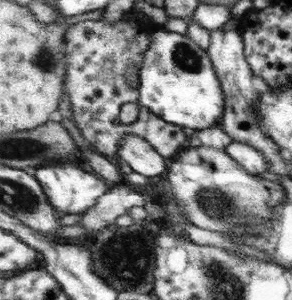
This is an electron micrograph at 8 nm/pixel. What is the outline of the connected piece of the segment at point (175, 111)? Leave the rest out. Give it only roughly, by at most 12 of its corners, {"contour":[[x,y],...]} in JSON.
{"contour":[[165,26],[139,69],[139,104],[199,131],[226,93],[208,50]]}

